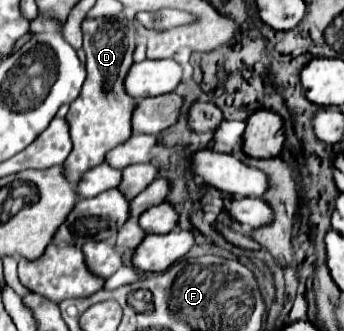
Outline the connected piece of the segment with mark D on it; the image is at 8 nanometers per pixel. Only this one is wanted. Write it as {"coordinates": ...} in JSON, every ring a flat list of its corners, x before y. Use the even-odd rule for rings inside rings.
{"coordinates":[[98,18,98,20,84,20,82,22,84,32,84,52,86,52,86,70,88,78,82,86,82,94,78,100,70,104,70,110,66,114,66,122,70,126,70,138,74,142,74,148,70,156,64,160,64,174,66,180,72,184,78,184,80,176,102,164,106,150,112,150,120,142,126,142,126,138,132,136,130,130,130,110,134,110,134,98,130,98,122,90,122,78,126,76,126,70,132,66,132,52,136,44,136,30,132,22,126,18]]}

